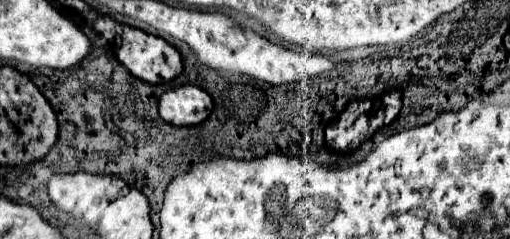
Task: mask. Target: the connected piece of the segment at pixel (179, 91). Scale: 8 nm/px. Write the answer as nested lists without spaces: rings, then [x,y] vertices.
[[[181,85],[169,89],[159,99],[159,115],[163,121],[187,127],[203,123],[213,109],[211,95],[195,85]]]

